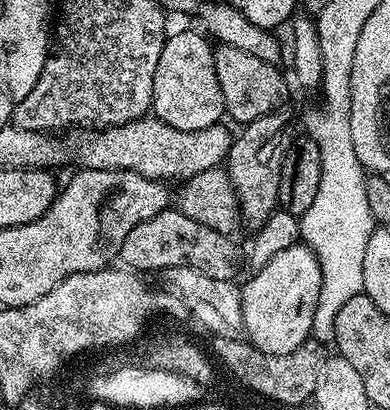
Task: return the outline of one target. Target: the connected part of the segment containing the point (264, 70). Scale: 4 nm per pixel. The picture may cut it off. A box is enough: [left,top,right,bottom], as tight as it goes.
[212,43,289,126]

